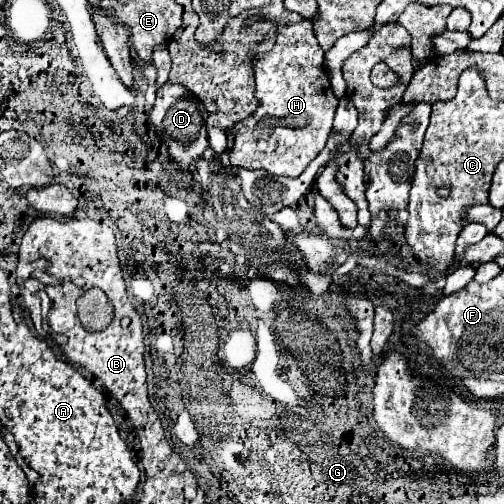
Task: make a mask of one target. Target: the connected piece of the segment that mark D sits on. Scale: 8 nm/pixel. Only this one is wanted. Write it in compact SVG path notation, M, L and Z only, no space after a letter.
M166 82L164 86L160 86L156 90L156 104L150 112L150 122L154 124L160 138L168 144L172 158L180 166L194 164L194 160L200 158L200 154L208 148L208 136L206 136L206 124L204 124L204 118L206 118L204 106L194 96L188 96L188 94L190 92L184 86Z

